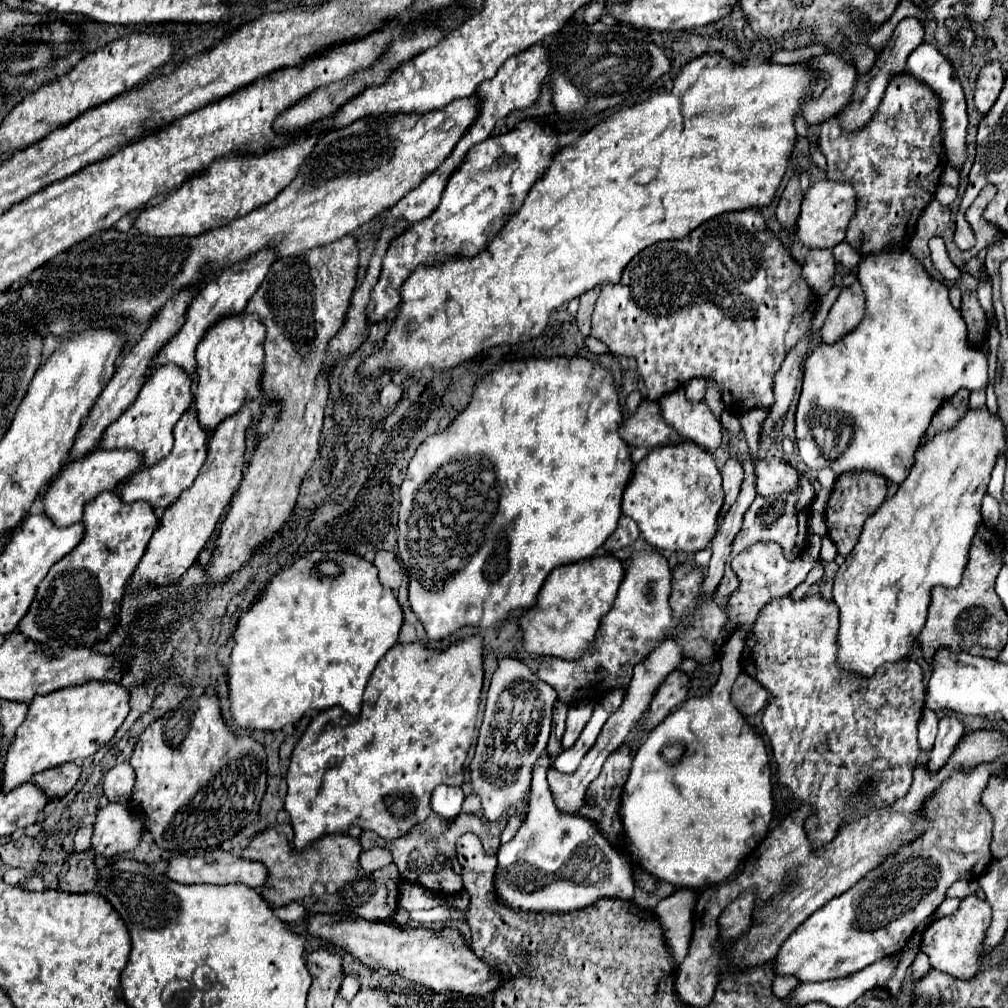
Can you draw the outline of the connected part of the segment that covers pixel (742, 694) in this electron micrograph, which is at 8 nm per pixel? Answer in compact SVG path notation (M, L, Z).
M740 673L732 685L732 703L744 715L756 715L768 703L768 691L746 673Z

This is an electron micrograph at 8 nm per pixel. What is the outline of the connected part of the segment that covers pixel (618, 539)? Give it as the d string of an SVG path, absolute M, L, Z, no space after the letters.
M622 515L620 521L618 521L616 531L614 531L614 533L608 537L608 541L604 543L604 549L610 551L610 553L612 553L612 551L618 551L618 549L622 549L622 547L634 543L634 541L638 539L638 535L640 535L640 529L638 529L636 521L632 521L630 517Z

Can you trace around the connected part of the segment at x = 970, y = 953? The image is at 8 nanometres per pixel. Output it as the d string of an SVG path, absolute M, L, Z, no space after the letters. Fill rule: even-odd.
M970 895L966 899L960 901L960 907L956 913L936 919L924 933L922 941L928 943L924 949L924 953L930 959L932 969L948 973L950 977L956 979L968 979L978 971L978 965L982 961L982 951L980 951L980 943L984 941L984 933L990 925L992 919L992 909L986 901L978 899L976 895Z

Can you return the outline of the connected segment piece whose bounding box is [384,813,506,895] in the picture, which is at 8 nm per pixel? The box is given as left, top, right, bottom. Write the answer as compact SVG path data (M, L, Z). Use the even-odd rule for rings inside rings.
M434 813L428 817L428 821L424 821L424 825L416 825L416 829L412 829L410 833L406 833L404 837L396 839L396 841L386 841L386 849L394 855L394 865L400 871L400 877L404 881L410 883L418 883L430 891L436 891L438 895L454 895L458 891L462 891L462 881L460 875L452 871L452 851L456 847L456 841L460 839L460 835L464 833L476 833L484 845L484 851L490 855L496 855L498 847L500 847L500 833L504 831L506 825L486 825L486 821L480 821L474 815L460 815L452 825L446 825L442 817L436 817Z

